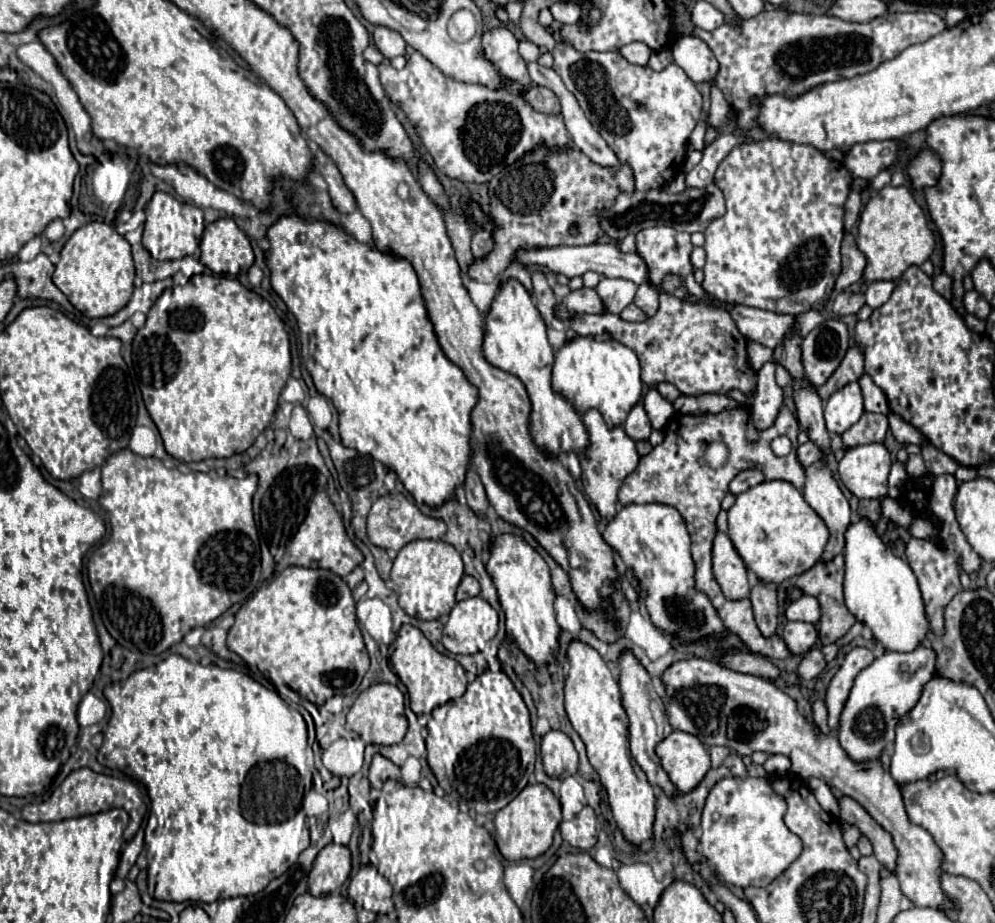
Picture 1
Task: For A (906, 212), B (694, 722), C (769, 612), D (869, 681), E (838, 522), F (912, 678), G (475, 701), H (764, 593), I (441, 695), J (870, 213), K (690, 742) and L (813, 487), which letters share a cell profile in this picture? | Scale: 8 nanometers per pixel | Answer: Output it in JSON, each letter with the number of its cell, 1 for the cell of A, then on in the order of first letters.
{"A":1,"B":2,"C":3,"D":4,"E":5,"F":4,"G":6,"H":3,"I":7,"J":1,"K":8,"L":5}

